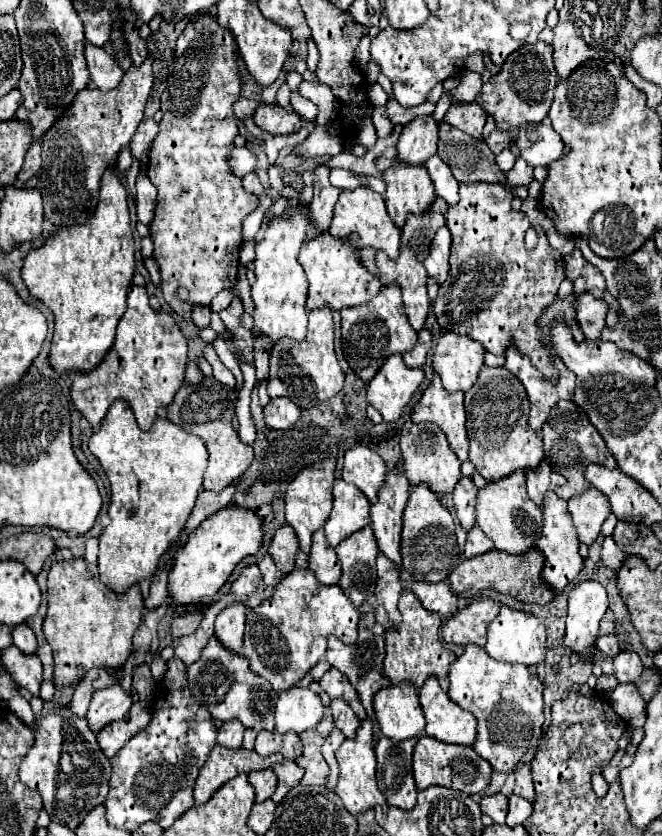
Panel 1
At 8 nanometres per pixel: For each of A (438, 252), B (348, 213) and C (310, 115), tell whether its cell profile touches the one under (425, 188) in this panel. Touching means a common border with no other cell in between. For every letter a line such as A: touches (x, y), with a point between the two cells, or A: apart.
A: apart
B: touches (389, 215)
C: apart

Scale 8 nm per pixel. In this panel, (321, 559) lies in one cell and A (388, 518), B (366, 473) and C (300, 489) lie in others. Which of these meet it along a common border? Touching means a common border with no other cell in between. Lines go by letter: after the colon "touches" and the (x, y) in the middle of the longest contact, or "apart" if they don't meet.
A: apart
B: apart
C: touches (311, 539)

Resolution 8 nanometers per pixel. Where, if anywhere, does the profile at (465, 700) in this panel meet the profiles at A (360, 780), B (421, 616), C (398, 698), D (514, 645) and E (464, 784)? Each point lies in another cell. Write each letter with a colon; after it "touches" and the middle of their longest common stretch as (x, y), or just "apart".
A: apart
B: touches (447, 675)
C: apart
D: touches (503, 661)
E: touches (483, 758)

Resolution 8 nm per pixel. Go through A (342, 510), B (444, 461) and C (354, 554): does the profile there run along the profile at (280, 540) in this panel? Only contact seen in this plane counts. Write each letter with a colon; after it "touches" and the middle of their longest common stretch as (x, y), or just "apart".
A: apart
B: apart
C: apart

